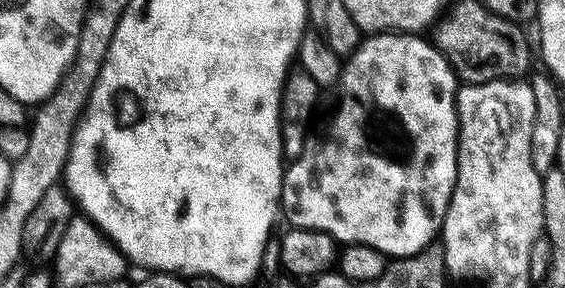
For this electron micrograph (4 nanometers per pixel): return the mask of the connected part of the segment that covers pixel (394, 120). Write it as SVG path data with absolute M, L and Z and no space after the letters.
M385 31L365 36L352 53L347 54L342 65L338 82L344 88L340 97L340 106L328 125L325 137L309 136L304 142L302 155L295 158L284 170L284 185L280 189L282 213L288 216L288 225L293 229L317 229L329 233L337 243L344 245L369 245L382 251L389 258L409 257L418 251L427 249L437 240L441 232L444 216L452 198L452 189L456 186L456 139L458 126L456 123L456 91L458 78L452 72L448 61L437 51L431 40L425 39L412 31Z

